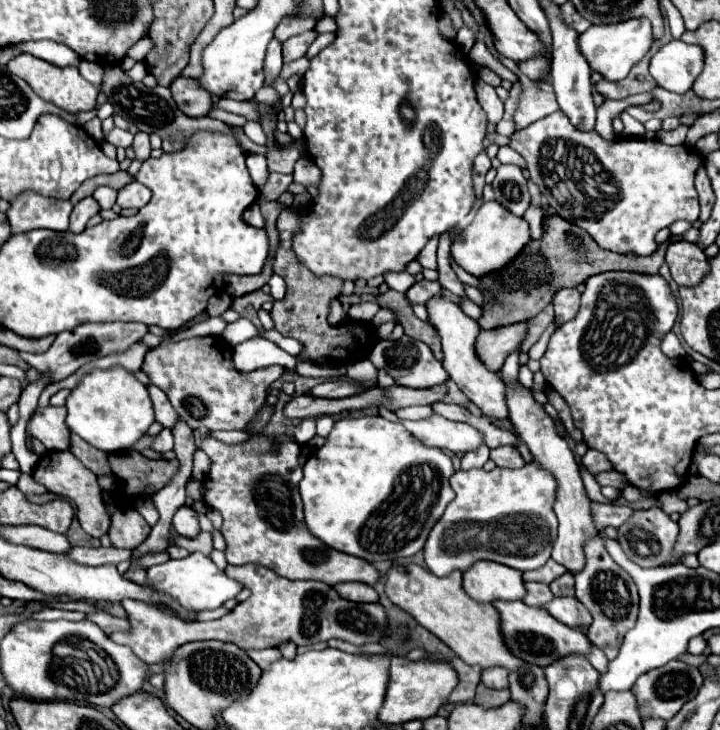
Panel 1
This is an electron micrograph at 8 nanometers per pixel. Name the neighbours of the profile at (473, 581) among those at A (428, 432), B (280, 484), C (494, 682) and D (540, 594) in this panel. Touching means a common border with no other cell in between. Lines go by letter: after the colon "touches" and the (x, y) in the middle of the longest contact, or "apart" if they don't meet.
A: apart
B: apart
C: apart
D: touches (526, 590)

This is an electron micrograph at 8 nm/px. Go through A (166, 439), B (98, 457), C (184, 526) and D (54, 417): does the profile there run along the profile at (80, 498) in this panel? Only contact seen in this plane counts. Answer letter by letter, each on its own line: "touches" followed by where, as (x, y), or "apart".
A: apart
B: touches (83, 464)
C: apart
D: touches (58, 450)

